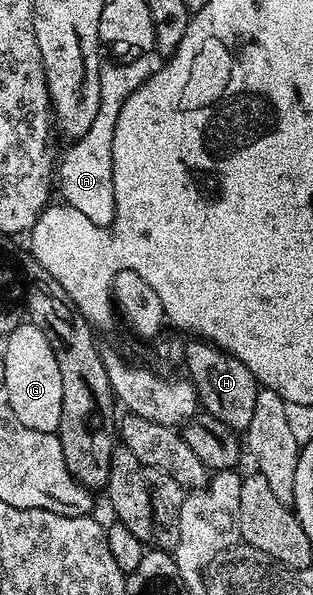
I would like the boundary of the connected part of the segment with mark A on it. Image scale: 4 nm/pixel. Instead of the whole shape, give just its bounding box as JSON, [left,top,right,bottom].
[59,54,155,228]

